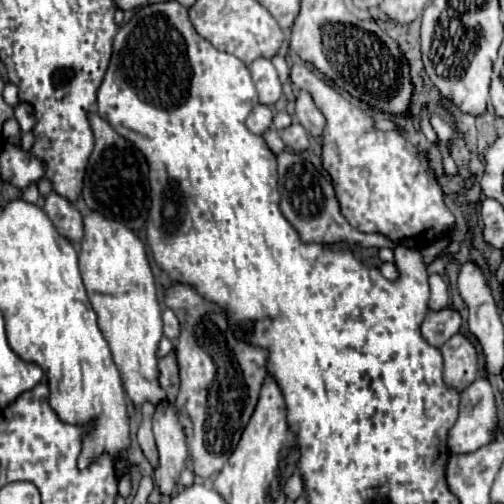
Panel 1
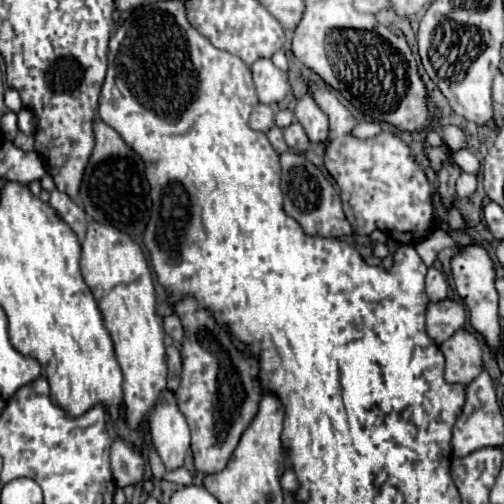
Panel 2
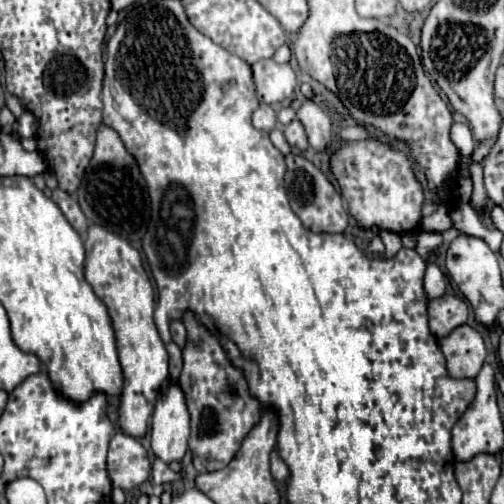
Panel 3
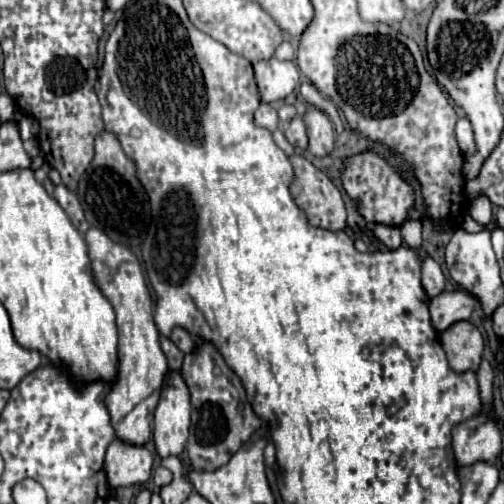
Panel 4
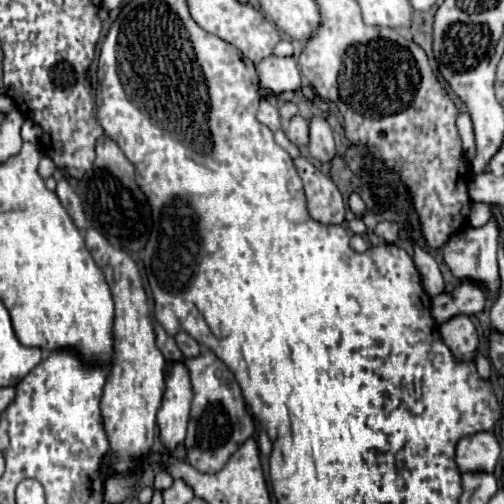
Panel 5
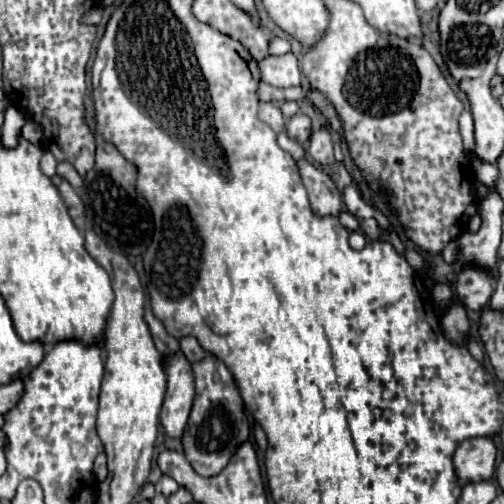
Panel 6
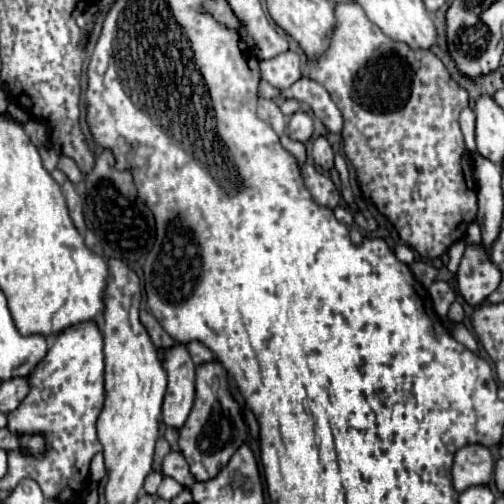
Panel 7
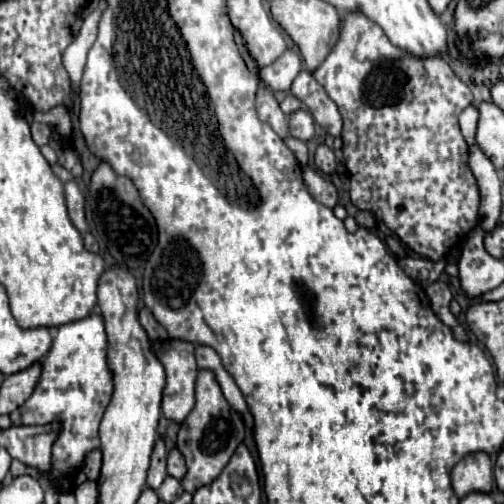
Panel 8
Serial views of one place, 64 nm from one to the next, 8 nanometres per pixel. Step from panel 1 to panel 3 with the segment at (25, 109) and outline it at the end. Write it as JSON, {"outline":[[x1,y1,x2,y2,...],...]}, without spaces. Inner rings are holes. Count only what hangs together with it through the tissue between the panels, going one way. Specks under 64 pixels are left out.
{"outline":[[22,112,22,116,18,118,18,126,16,126,16,132,22,136,22,138,30,138,34,136,38,130,38,124,36,124,36,116,32,116,32,112]]}

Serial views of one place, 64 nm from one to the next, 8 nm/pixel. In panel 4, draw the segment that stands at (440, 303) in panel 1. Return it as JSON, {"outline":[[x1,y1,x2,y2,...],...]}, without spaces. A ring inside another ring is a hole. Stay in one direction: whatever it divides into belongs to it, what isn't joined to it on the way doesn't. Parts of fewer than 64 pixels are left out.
{"outline":[[426,258,422,262,422,286,424,286,424,290,426,290,426,294,430,298,434,298,440,292,444,292,444,274,442,274,442,268,432,258]]}

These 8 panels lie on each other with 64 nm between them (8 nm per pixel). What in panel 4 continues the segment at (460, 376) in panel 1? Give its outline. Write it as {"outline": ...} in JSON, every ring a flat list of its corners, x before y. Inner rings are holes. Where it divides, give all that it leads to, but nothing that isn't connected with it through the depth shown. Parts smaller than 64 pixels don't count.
{"outline":[[462,320,440,334,442,348,454,372,478,372,484,354,484,340,476,326]]}

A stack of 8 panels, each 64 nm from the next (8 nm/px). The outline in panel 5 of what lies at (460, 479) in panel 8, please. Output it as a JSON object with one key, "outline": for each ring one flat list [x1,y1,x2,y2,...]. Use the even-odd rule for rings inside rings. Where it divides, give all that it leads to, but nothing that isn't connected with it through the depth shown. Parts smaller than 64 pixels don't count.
{"outline":[[490,430,462,436,456,446,456,464,460,472,472,472,472,468,488,468,488,472,494,472,498,456,500,444]]}

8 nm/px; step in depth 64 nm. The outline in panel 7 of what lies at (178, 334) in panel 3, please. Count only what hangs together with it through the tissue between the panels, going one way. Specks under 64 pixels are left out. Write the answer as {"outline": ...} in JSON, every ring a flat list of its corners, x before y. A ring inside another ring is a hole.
{"outline":[[198,340,188,342,186,348,188,348,194,364,204,364,204,362,208,362,208,360,214,360,214,354,212,354,208,348,204,348,204,344,200,344]]}

